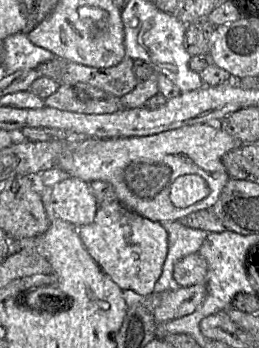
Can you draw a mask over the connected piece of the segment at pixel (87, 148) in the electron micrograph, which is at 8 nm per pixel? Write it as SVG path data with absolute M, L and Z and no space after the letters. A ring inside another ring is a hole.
M195 124L184 126L149 136L130 138L88 138L65 143L65 151L59 156L56 166L69 176L86 183L105 181L112 185L116 200L127 209L154 222L179 221L181 218L203 209L211 209L230 177L222 163L222 157L243 143L221 130L217 124ZM186 174L203 177L209 186L209 195L200 202L186 208L175 207L169 198L170 187L174 180Z

